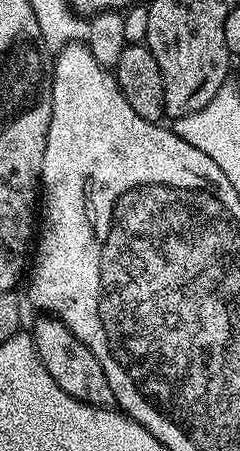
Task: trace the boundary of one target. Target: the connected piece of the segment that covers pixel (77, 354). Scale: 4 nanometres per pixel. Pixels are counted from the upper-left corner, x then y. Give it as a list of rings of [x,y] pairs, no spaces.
[[[39,315],[29,332],[35,341],[41,363],[45,363],[45,371],[53,375],[57,387],[61,387],[65,395],[73,395],[73,399],[102,409],[115,405],[109,379],[105,379],[105,371],[101,363],[97,363],[97,355],[93,355],[93,351],[89,351],[89,347],[85,347],[85,343],[81,343],[81,339],[77,339],[77,335],[73,335],[73,331],[69,331],[63,321],[50,315]]]

